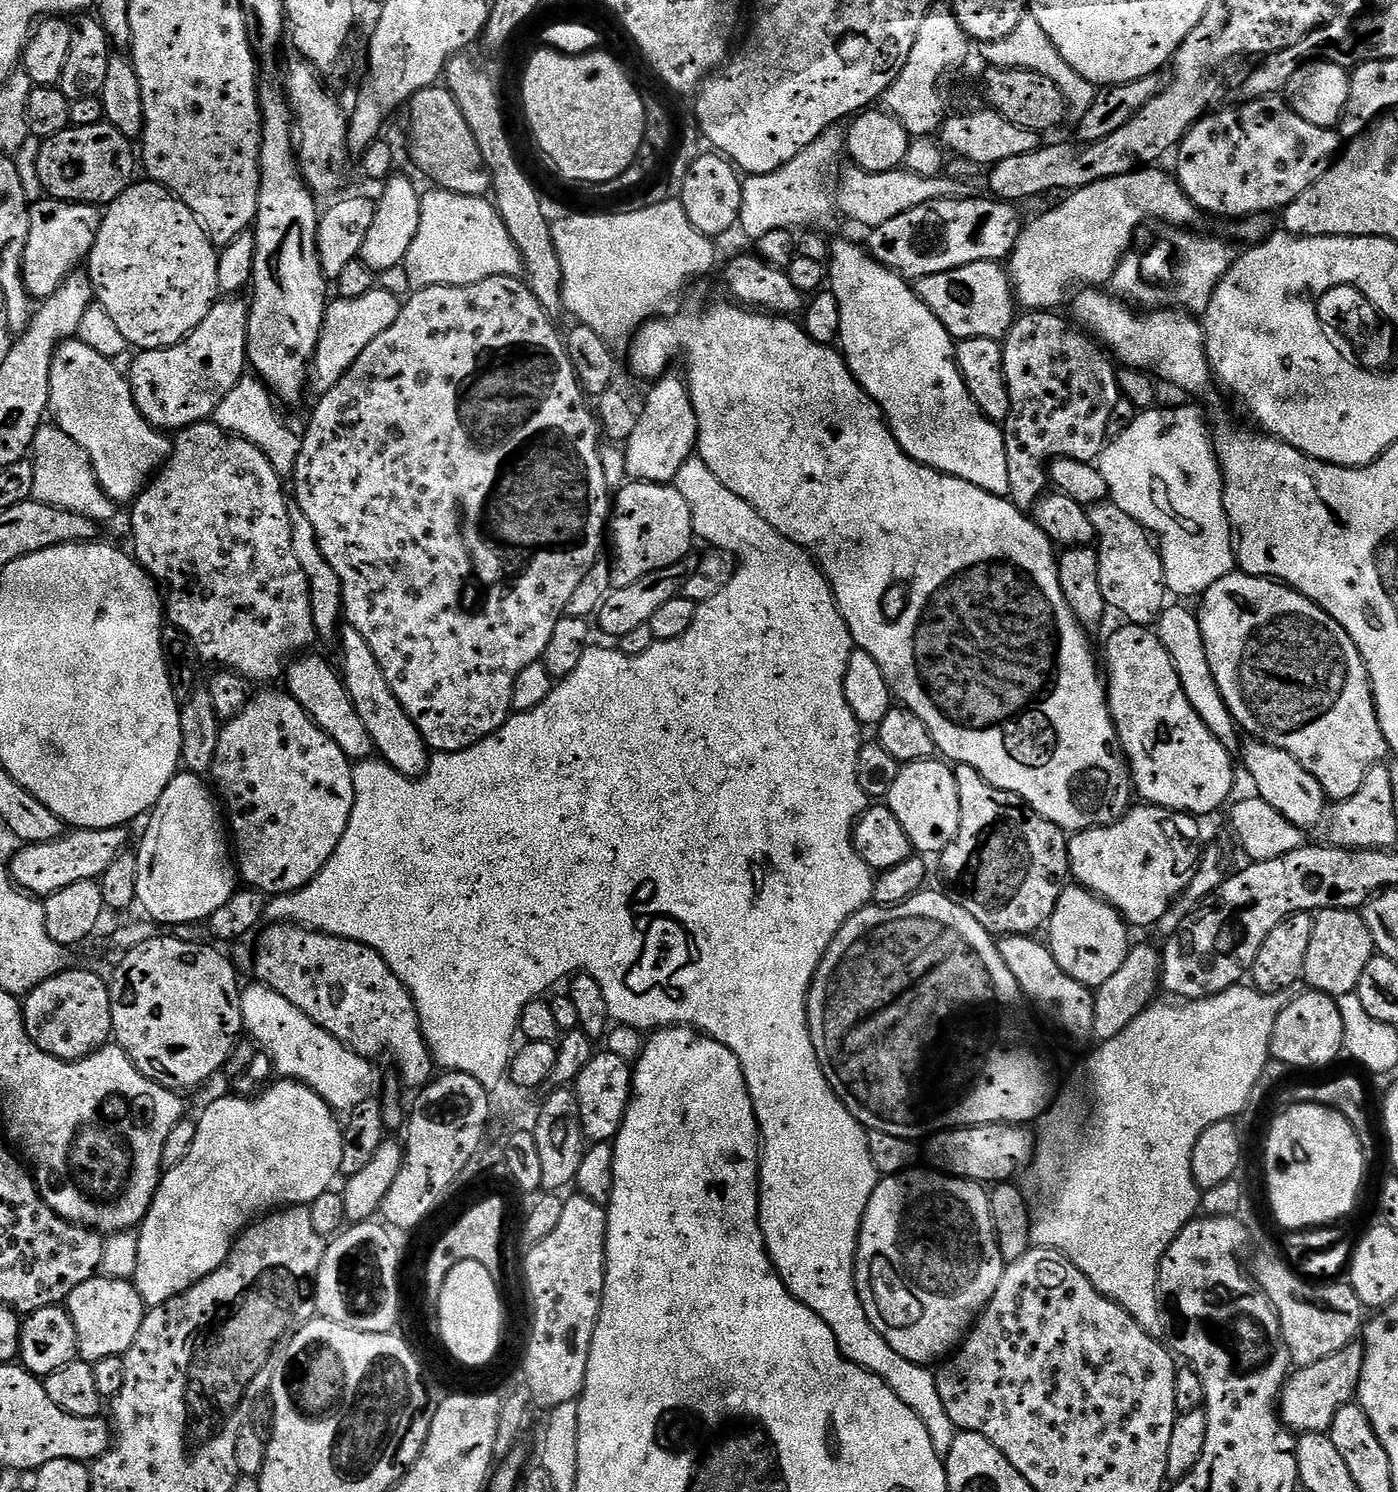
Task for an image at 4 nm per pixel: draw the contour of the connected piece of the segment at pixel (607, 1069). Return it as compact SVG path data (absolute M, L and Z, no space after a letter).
M597 1051L592 1060L578 1074L574 1081L576 1114L584 1127L585 1137L592 1142L612 1142L620 1133L628 1099L632 1096L632 1069L616 1052Z

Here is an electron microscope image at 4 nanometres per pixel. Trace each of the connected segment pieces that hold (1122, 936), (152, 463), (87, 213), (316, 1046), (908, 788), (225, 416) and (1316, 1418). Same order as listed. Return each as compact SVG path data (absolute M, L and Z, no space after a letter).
M1079 886L1065 887L1047 926L1050 930L1048 947L1058 966L1062 966L1062 970L1070 974L1070 978L1095 990L1102 986L1102 982L1110 982L1115 972L1122 970L1122 962L1126 962L1130 947L1129 925L1124 923L1124 917L1111 904L1092 892Z
M79 338L65 340L50 366L50 416L92 463L102 490L117 506L128 506L148 487L172 453L173 437L155 428L138 410L128 377L114 370L111 359L90 350Z
M43 198L33 203L28 213L30 238L26 238L22 274L29 296L33 301L43 302L87 261L98 238L102 212L91 204L72 204L69 200Z
M252 982L252 985L245 987L240 994L240 1009L242 1010L242 1018L244 1019L244 1032L247 1035L252 1035L254 1039L257 1040L258 1043L261 1044L263 1051L266 1053L269 1060L272 1062L273 1069L283 1079L286 1080L296 1080L299 1084L304 1084L310 1090L314 1090L326 1103L329 1104L332 1109L334 1109L337 1113L346 1114L350 1110L354 1110L354 1106L358 1106L358 1102L366 1102L367 1100L373 1099L374 1093L372 1092L375 1088L378 1088L378 1080L376 1084L376 1072L374 1069L373 1061L367 1060L365 1056L358 1055L354 1050L350 1050L346 1047L342 1042L338 1042L338 1038L334 1038L329 1034L326 1030L322 1030L319 1028L314 1021L310 1018L306 1018L306 1014L302 1014L302 1010L298 1010L298 1006L294 1006L294 1002L286 1002L286 998L282 998L282 994L278 994L274 990L270 990L270 986L266 986L265 984L259 982Z
M940 758L903 765L894 786L890 786L886 807L898 822L902 822L902 830L906 830L906 838L910 838L917 853L943 852L954 843L960 829L960 799L955 771Z
M245 374L238 386L234 386L234 390L230 390L230 394L226 394L222 402L218 402L214 422L222 431L229 432L231 436L241 436L243 440L262 450L262 454L266 454L270 466L274 466L277 474L281 478L288 478L298 462L301 437L297 433L295 436L288 429L287 422L280 417L276 407L277 401L268 386L262 380Z
M1347 1344L1342 1350L1322 1358L1309 1368L1296 1368L1289 1375L1280 1391L1278 1415L1285 1428L1296 1434L1324 1434L1331 1429L1334 1418L1347 1404L1353 1403L1360 1387L1360 1375L1364 1365L1364 1345Z

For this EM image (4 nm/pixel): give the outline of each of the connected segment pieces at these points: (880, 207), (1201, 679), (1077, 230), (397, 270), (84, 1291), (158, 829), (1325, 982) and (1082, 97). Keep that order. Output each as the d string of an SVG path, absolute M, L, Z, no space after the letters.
M848 166L840 176L840 185L834 188L835 207L854 223L865 224L865 229L871 230L882 226L882 222L890 222L890 218L898 218L898 214L906 214L906 210L914 210L914 206L922 206L922 202L950 200L961 195L956 180L943 180L939 175L922 178L919 171L904 171L863 172L860 168Z
M1165 607L1154 625L1154 631L1166 654L1170 654L1172 671L1178 674L1180 690L1186 694L1186 702L1194 706L1197 720L1203 722L1222 746L1229 750L1239 749L1242 732L1226 706L1226 698L1222 698L1222 690L1218 690L1218 682L1214 682L1214 670L1210 670L1210 658L1206 658L1206 642L1202 638L1199 615L1193 609L1191 612L1188 608Z
M1149 166L1118 178L1106 178L1085 188L1069 191L1061 204L1044 212L1033 224L1025 223L1020 238L1006 268L1010 273L1014 299L1021 309L1034 312L1059 309L1059 304L1069 299L1070 293L1079 286L1104 286L1116 275L1116 267L1128 255L1132 244L1132 231L1147 220L1162 220L1177 229L1187 229L1202 216L1196 203L1182 190L1179 180L1159 172L1159 167Z
M443 190L431 191L421 195L422 222L418 222L418 234L414 234L414 242L410 242L403 264L390 266L390 270L379 273L379 291L404 298L409 295L410 289L419 290L439 284L466 286L495 276L519 277L524 272L520 252L491 199Z
M102 1275L90 1277L67 1298L66 1307L78 1336L78 1356L85 1362L95 1362L111 1356L123 1356L134 1346L146 1305L132 1280L111 1280Z
M187 770L177 771L176 777L168 783L166 790L162 790L162 798L158 798L147 817L148 825L144 828L140 848L135 849L138 862L136 899L139 907L144 907L149 912L145 913L161 926L192 924L195 920L207 921L214 914L214 910L226 906L226 902L230 902L230 898L238 891L238 872L230 851L226 824L213 789L208 789L204 783L206 780L203 776L195 776Z
M1331 908L1317 912L1314 916L1314 935L1306 950L1303 983L1311 991L1325 992L1327 996L1340 997L1355 992L1362 970L1366 970L1366 962L1370 962L1375 952L1376 944L1359 911Z
M1025 14L1022 22L1018 22L1018 26L1014 26L1012 33L1006 34L1006 38L998 38L989 44L980 44L978 50L984 55L985 65L994 68L1021 68L1050 78L1050 82L1054 82L1054 86L1062 90L1062 98L1071 119L1073 116L1073 121L1080 121L1094 102L1098 91L1097 85L1082 78L1082 74L1078 74L1078 70L1074 70L1074 66L1070 66L1070 62L1066 62L1062 54L1058 54L1050 38L1046 38L1042 26L1038 26L1038 22L1030 14Z

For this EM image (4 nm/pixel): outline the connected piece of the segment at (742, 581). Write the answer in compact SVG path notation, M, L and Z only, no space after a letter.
M693 458L685 462L682 470L678 470L674 487L682 494L682 498L686 498L686 502L690 506L693 533L699 539L701 536L708 543L708 546L734 558L736 563L728 585L718 594L714 594L714 598L701 600L697 603L694 622L690 622L690 630L686 630L686 634L682 634L673 640L657 640L656 643L650 646L650 650L646 650L646 654L638 654L637 656L622 654L615 647L585 647L582 659L578 661L574 674L570 674L566 679L559 681L553 687L551 694L546 698L546 702L542 702L542 706L534 706L534 710L517 712L509 716L508 721L497 732L490 734L486 739L480 740L476 744L470 745L466 750L435 753L429 759L426 774L419 778L409 778L398 774L389 764L385 764L379 758L369 758L359 761L352 770L354 794L356 795L354 798L354 810L350 814L350 822L346 826L346 834L342 834L342 842L338 842L338 850L334 850L330 862L326 862L326 866L322 866L320 873L304 888L299 888L296 892L289 892L287 896L271 897L264 909L264 920L268 922L287 922L292 926L310 928L313 932L325 932L343 940L353 940L359 944L370 946L370 950L374 950L382 957L386 962L386 966L390 966L390 970L408 987L408 992L412 995L414 1006L418 1010L420 1029L424 1035L425 1042L428 1044L428 1050L432 1054L433 1061L439 1067L441 1064L441 1069L449 1072L470 1074L470 1078L478 1078L478 1082L482 1082L482 1086L489 1090L495 1090L508 1075L508 1066L512 1062L512 1053L514 1051L512 1039L517 1039L524 1007L530 1001L539 1000L545 994L551 993L553 991L551 988L559 980L564 982L577 974L594 978L594 982L598 982L598 986L602 986L602 998L606 998L609 1017L615 1023L617 1020L618 1023L625 1024L628 1028L648 1028L647 1030L683 1026L697 1029L703 1032L704 1035L722 1042L722 1046L730 1049L742 1066L748 1093L756 1111L756 1120L760 1124L760 1138L762 1141L759 1179L760 1229L764 1235L764 1245L768 1251L768 1257L772 1260L772 1267L775 1268L777 1274L782 1278L782 1282L790 1295L798 1302L810 1306L810 1310L814 1310L814 1314L818 1314L818 1318L822 1318L822 1322L826 1322L826 1326L830 1326L830 1330L834 1330L834 1338L838 1342L840 1352L843 1356L850 1363L857 1364L859 1368L864 1368L870 1374L882 1378L882 1382L886 1382L886 1386L890 1386L890 1390L894 1390L894 1394L898 1394L898 1398L902 1398L902 1402L906 1402L906 1406L910 1406L910 1410L914 1410L914 1414L918 1414L918 1418L924 1423L926 1430L930 1434L930 1438L934 1442L934 1450L941 1458L946 1458L950 1454L950 1446L954 1446L954 1438L958 1429L954 1426L954 1422L950 1422L950 1414L946 1414L946 1406L942 1406L942 1398L938 1398L936 1372L931 1367L915 1364L906 1358L902 1358L902 1354L898 1354L891 1348L886 1342L886 1338L882 1338L882 1334L878 1334L878 1330L874 1330L870 1318L866 1318L866 1310L862 1306L860 1295L856 1289L856 1274L854 1271L856 1266L856 1239L860 1237L862 1218L866 1214L866 1206L870 1202L870 1194L874 1194L876 1184L882 1177L877 1172L874 1162L870 1158L868 1132L864 1125L857 1122L854 1114L850 1114L850 1110L846 1110L844 1103L836 1097L834 1090L826 1082L826 1078L822 1074L820 1063L816 1057L816 1051L812 1045L810 1030L808 1029L808 991L812 985L814 974L818 970L822 958L830 946L830 942L834 942L838 930L842 930L842 926L849 918L873 903L872 885L874 883L874 873L871 868L866 866L866 862L862 862L862 858L857 854L856 848L852 844L853 827L861 814L870 807L870 798L864 793L862 786L858 786L858 754L860 753L862 743L862 737L860 737L862 725L854 718L854 710L850 710L850 702L846 702L846 690L844 689L846 666L850 662L850 654L854 651L852 635L842 618L842 614L836 608L836 599L832 593L832 587L828 584L828 579L824 577L815 560L808 555L808 551L805 548L800 548L794 542L790 542L782 534L778 534L778 530L774 530L774 526L770 526L770 522L763 520L750 505L742 502L742 498L738 498L738 494L734 494L734 490L726 490L726 486L722 486L722 482L718 482L718 478L714 478L714 470L710 470L710 466L706 466L704 460Z

